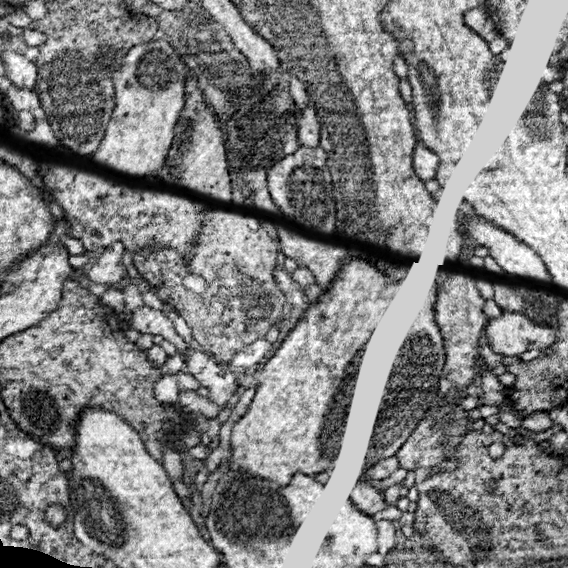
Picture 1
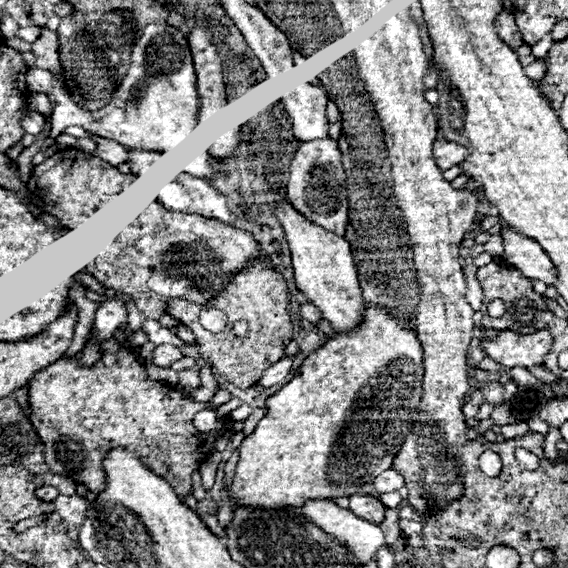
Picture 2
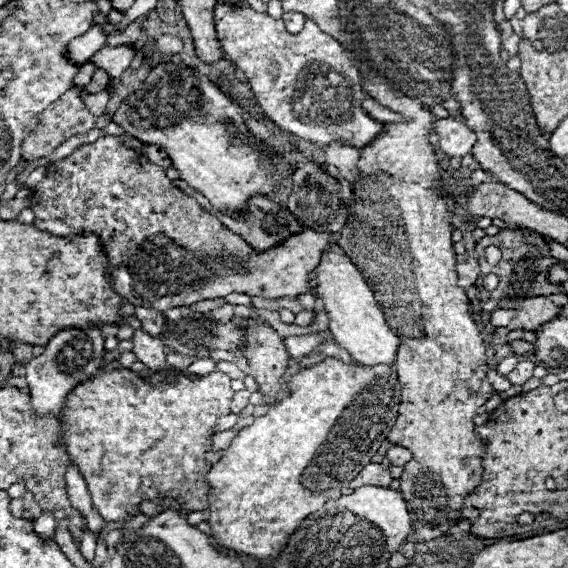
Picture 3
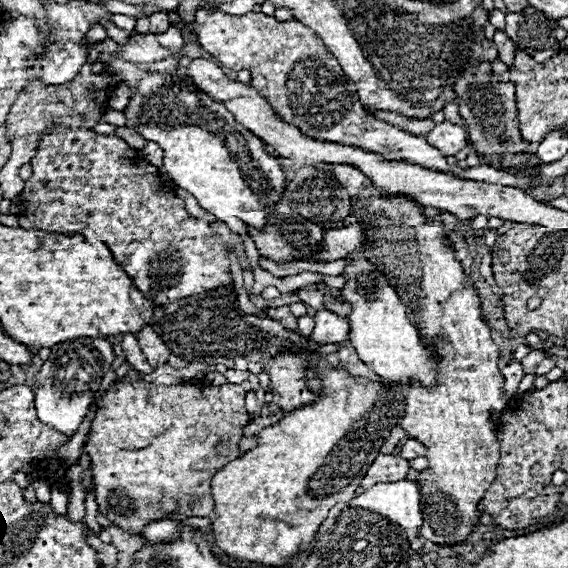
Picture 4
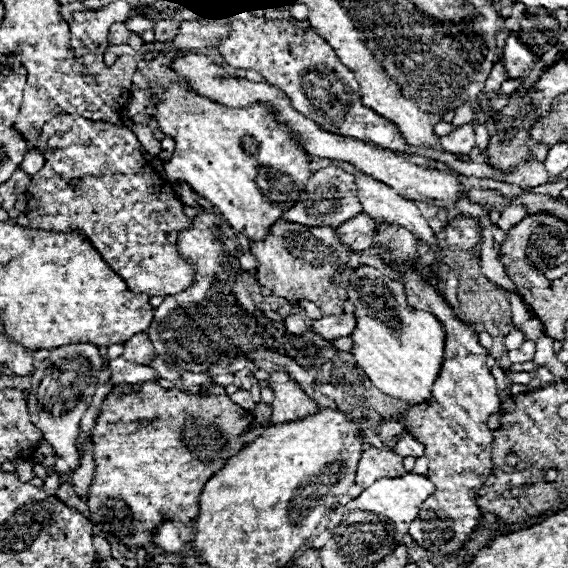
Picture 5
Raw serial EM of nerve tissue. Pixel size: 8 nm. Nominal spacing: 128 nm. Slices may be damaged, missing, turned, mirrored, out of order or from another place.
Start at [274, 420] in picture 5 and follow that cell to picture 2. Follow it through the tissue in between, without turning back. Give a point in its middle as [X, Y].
[260, 297]

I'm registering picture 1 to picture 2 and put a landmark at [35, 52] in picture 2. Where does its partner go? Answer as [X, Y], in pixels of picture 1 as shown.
[21, 89]

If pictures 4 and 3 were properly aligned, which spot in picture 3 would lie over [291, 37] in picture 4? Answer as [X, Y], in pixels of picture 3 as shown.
[300, 36]

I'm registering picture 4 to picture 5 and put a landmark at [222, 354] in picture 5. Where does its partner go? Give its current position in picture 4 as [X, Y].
[231, 353]

